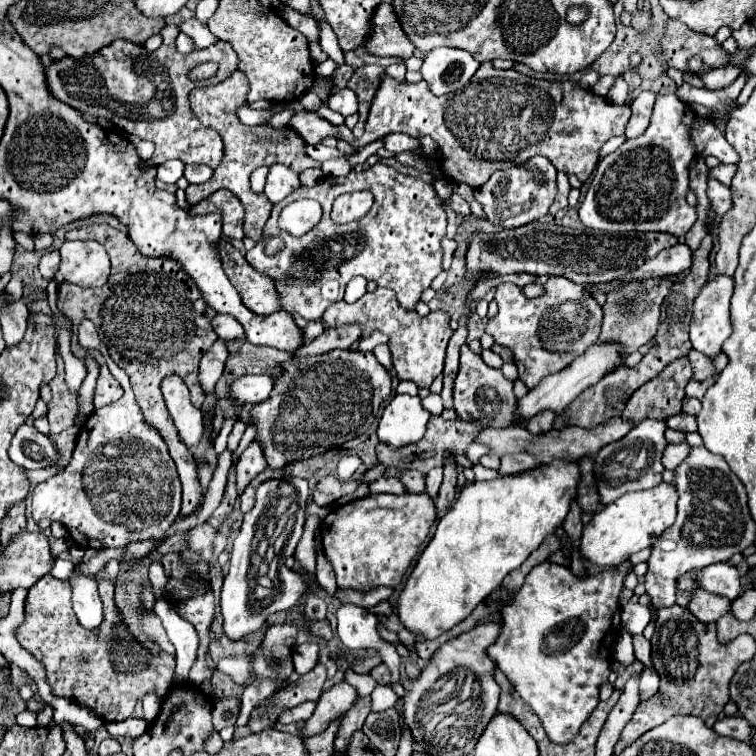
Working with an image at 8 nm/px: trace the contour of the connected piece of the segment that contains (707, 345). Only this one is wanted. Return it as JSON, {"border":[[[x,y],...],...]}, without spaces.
{"border":[[[717,275],[715,279],[707,281],[701,289],[699,295],[695,297],[693,303],[693,317],[691,317],[691,343],[697,351],[715,357],[721,351],[723,341],[733,333],[731,321],[729,321],[729,303],[733,297],[733,277],[727,275]]]}

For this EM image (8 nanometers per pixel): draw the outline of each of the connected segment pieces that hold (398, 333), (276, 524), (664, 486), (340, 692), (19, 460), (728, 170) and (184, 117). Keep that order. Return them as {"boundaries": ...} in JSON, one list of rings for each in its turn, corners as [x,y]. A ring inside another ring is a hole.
{"boundaries":[[[[377,287],[373,293],[365,293],[357,303],[345,303],[339,301],[337,305],[331,305],[321,321],[327,327],[341,327],[341,325],[359,325],[361,337],[371,335],[373,331],[381,331],[389,335],[389,349],[393,357],[393,365],[399,379],[407,379],[417,383],[419,387],[429,387],[433,379],[443,371],[443,359],[447,343],[453,335],[449,327],[449,317],[445,311],[433,311],[427,317],[421,317],[419,313],[409,313],[397,305],[397,297],[393,291],[385,287]]],[[[287,477],[287,479],[267,479],[257,487],[257,499],[255,505],[249,513],[245,513],[243,527],[239,535],[233,541],[233,551],[231,551],[231,569],[225,575],[223,589],[221,589],[221,615],[223,615],[223,629],[225,635],[231,639],[241,639],[247,633],[257,631],[271,613],[291,609],[297,599],[305,593],[305,583],[303,579],[293,573],[291,569],[285,567],[285,559],[295,553],[295,545],[303,533],[303,523],[305,523],[305,507],[307,507],[307,497],[309,497],[309,485],[301,477]],[[273,573],[273,587],[263,587],[261,577]]],[[[661,483],[653,489],[633,491],[607,505],[601,513],[593,515],[591,523],[583,527],[581,555],[591,563],[613,567],[619,561],[629,559],[633,553],[653,547],[661,535],[675,523],[677,517],[677,489],[671,483]]],[[[341,681],[333,685],[329,691],[325,691],[317,701],[317,709],[313,717],[305,721],[305,727],[303,727],[305,737],[321,733],[333,719],[345,715],[355,705],[357,697],[359,697],[357,689],[347,681]]],[[[21,425],[21,429],[17,429],[9,447],[9,457],[23,469],[45,469],[61,459],[49,435],[39,433],[31,425]]],[[[719,164],[713,169],[709,169],[709,177],[719,180],[721,183],[730,186],[735,175],[737,165],[734,164]]],[[[175,25],[163,27],[163,45],[157,51],[147,51],[143,45],[117,39],[109,47],[103,47],[81,59],[63,57],[45,67],[47,87],[55,99],[77,109],[85,117],[105,117],[119,129],[153,141],[157,145],[157,165],[165,163],[167,159],[179,159],[183,163],[205,163],[211,169],[217,169],[223,159],[221,135],[209,127],[203,127],[195,119],[187,97],[195,87],[215,85],[229,77],[237,69],[239,57],[225,41],[217,41],[207,49],[195,51],[193,55],[177,53],[175,57],[177,35],[179,29]],[[207,61],[219,65],[217,73],[209,79],[191,79],[189,71]]]]}

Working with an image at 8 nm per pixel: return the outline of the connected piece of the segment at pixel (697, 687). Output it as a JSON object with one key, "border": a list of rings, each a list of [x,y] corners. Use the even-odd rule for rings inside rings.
{"border":[[[681,605],[657,611],[657,629],[651,639],[651,647],[653,665],[661,677],[661,687],[651,699],[639,703],[637,711],[633,713],[633,719],[625,725],[615,745],[615,755],[619,755],[645,731],[661,725],[673,715],[697,715],[713,727],[717,715],[729,701],[729,681],[735,669],[755,655],[755,641],[749,635],[743,635],[727,645],[721,645],[717,641],[715,623],[697,621],[697,617]]]}

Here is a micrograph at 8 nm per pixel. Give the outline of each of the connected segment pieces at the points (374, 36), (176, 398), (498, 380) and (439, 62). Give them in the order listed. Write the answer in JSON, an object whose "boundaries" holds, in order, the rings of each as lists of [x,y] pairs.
{"boundaries":[[[[381,3],[371,17],[371,31],[363,45],[371,55],[409,59],[415,51],[413,43],[405,37],[391,3]]],[[[173,375],[161,383],[161,391],[169,409],[169,415],[177,427],[179,439],[189,447],[197,447],[203,437],[203,413],[191,405],[189,389],[181,377]]],[[[469,345],[461,347],[461,363],[459,363],[459,373],[455,379],[453,387],[453,397],[455,397],[455,411],[459,419],[463,421],[473,421],[477,425],[485,427],[513,427],[521,425],[517,421],[517,397],[513,393],[513,381],[505,379],[501,369],[493,369],[485,365],[481,355],[473,353]]],[[[437,47],[425,55],[421,75],[435,95],[463,89],[479,69],[479,63],[463,49]]]]}

